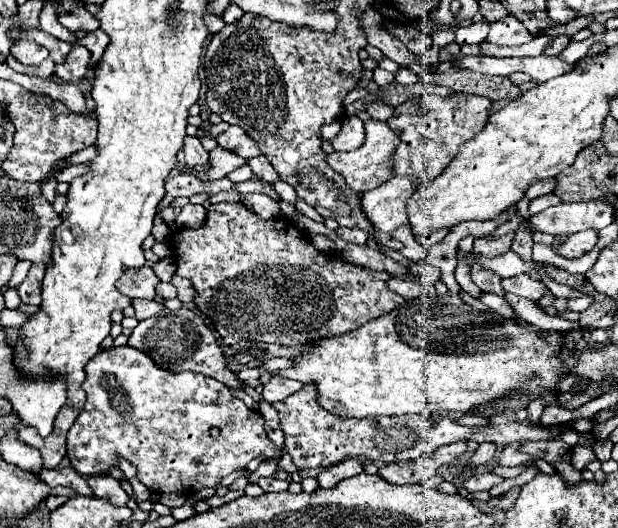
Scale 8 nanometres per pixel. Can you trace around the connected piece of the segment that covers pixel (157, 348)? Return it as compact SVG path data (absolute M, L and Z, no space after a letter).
M182 307L176 313L168 311L166 315L154 315L150 319L144 319L132 331L132 335L128 339L128 345L144 351L160 367L164 367L168 371L174 371L174 373L178 373L178 371L196 371L196 373L210 375L210 377L222 381L228 387L242 389L240 379L230 369L226 369L224 353L222 353L214 333L212 333L212 329L204 321L204 317L200 317L198 311L190 311L190 309Z

